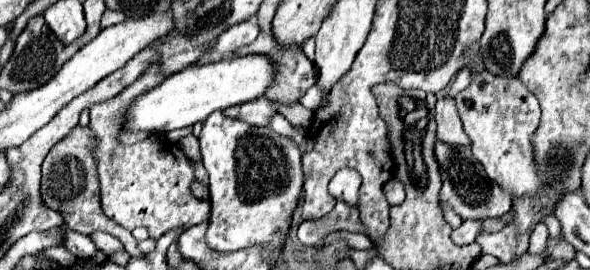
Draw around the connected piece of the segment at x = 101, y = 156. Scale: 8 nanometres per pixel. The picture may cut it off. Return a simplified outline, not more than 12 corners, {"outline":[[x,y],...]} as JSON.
{"outline":[[158,62],[90,108],[104,214],[156,240],[210,218],[168,140],[120,142],[118,114],[164,82]]}

